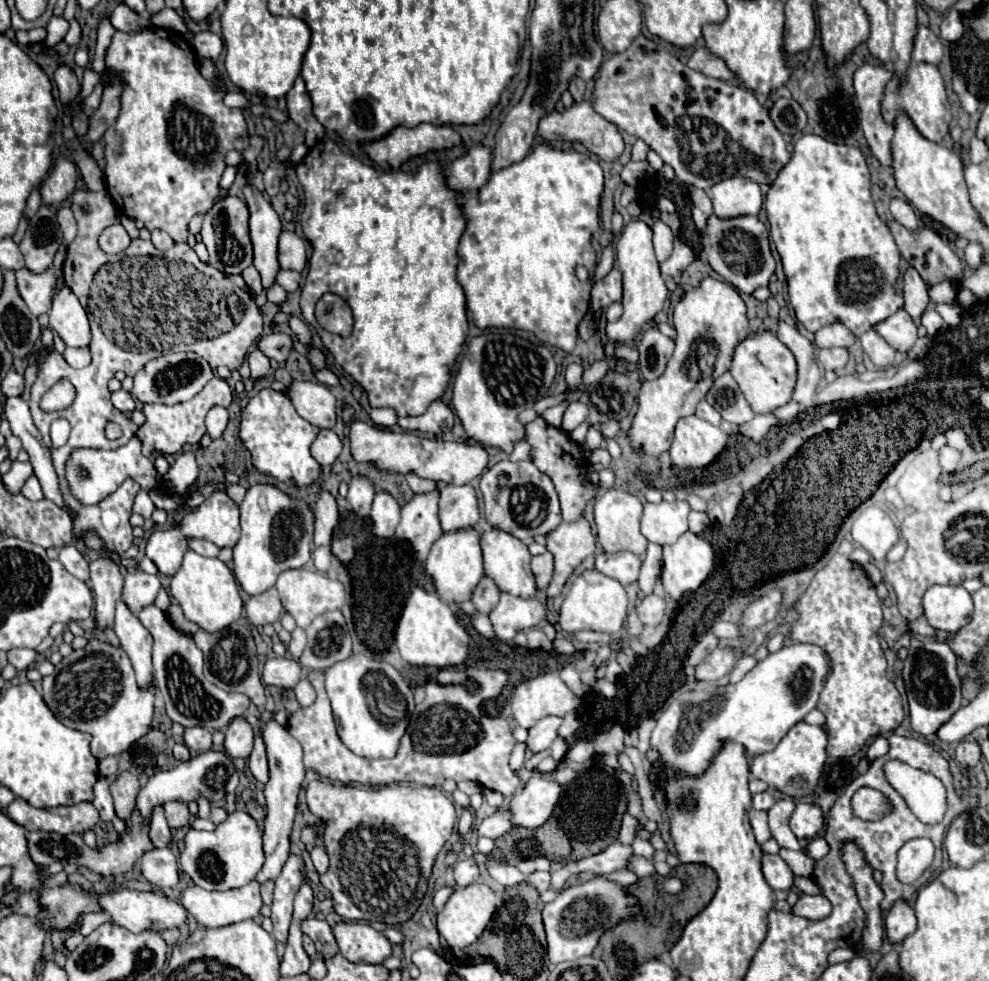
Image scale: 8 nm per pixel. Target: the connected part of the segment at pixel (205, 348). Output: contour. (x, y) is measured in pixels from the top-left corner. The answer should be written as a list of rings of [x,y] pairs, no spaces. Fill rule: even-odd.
[[[76,190],[72,194],[72,210],[78,222],[78,236],[68,246],[62,270],[66,286],[86,306],[88,316],[98,322],[90,324],[92,362],[90,368],[74,370],[66,368],[64,358],[54,358],[54,352],[48,352],[48,356],[40,364],[38,378],[30,388],[30,410],[34,424],[44,438],[44,444],[52,452],[60,490],[64,492],[64,502],[68,510],[74,512],[74,534],[82,538],[86,532],[94,532],[108,552],[122,554],[132,546],[134,540],[128,518],[132,514],[132,502],[140,486],[134,480],[126,480],[114,494],[110,494],[96,506],[82,506],[70,494],[64,478],[64,462],[68,460],[70,450],[78,446],[114,450],[124,446],[138,430],[138,426],[126,414],[118,412],[116,408],[108,408],[108,380],[118,370],[134,376],[148,360],[166,352],[196,352],[206,358],[212,368],[226,366],[230,370],[238,370],[248,348],[262,336],[262,314],[256,306],[254,294],[250,292],[250,288],[244,286],[244,280],[240,276],[226,276],[224,272],[218,272],[208,262],[202,262],[188,244],[174,244],[170,250],[158,250],[150,240],[136,238],[130,244],[130,252],[102,252],[102,248],[98,246],[98,236],[106,226],[116,222],[116,208],[106,190]],[[82,206],[88,206],[90,210],[82,212]],[[60,380],[68,380],[76,388],[74,404],[54,414],[42,412],[38,406],[40,398]],[[54,418],[66,418],[72,424],[70,438],[62,448],[54,448],[48,436],[48,426]],[[108,420],[122,426],[122,442],[112,442],[104,436],[104,424]]]

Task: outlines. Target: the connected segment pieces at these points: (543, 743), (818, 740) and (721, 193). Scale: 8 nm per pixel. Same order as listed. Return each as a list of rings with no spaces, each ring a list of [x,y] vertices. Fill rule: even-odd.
[[[546,716],[542,720],[538,720],[538,724],[534,724],[528,730],[528,740],[526,746],[530,752],[542,752],[546,750],[552,740],[558,736],[558,726],[562,724],[560,716]]]
[[[798,722],[790,732],[780,740],[780,744],[766,754],[758,754],[752,760],[750,772],[764,780],[770,788],[780,790],[782,794],[788,794],[792,798],[808,796],[814,792],[816,782],[822,774],[826,762],[826,732],[822,726],[810,726],[806,722]]]
[[[732,176],[710,188],[710,198],[714,204],[714,214],[720,218],[732,218],[742,214],[756,216],[762,206],[762,190],[754,180],[742,176]]]

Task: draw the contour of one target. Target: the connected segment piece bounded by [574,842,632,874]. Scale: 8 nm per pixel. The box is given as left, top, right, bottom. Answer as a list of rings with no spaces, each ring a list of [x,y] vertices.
[[[620,842],[610,844],[604,852],[598,852],[594,856],[586,856],[582,860],[576,860],[576,868],[580,872],[598,872],[598,874],[606,874],[606,872],[614,872],[620,868],[626,868],[626,860],[632,856],[632,848],[624,846]]]

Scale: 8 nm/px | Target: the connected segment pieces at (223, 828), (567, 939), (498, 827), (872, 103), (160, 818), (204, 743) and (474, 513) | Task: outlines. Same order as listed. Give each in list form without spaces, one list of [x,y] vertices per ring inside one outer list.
[[[244,810],[230,812],[228,818],[222,824],[218,824],[212,832],[188,828],[184,844],[186,848],[180,856],[182,870],[194,880],[196,886],[204,890],[240,888],[252,882],[264,864],[262,830],[258,828],[256,820]]]
[[[594,878],[580,886],[570,886],[558,894],[558,898],[544,906],[544,926],[548,938],[548,958],[552,964],[578,960],[582,956],[590,956],[598,944],[602,932],[612,928],[622,918],[634,916],[638,912],[636,898],[630,896],[624,886]]]
[[[498,810],[490,818],[486,818],[482,824],[478,824],[476,832],[480,836],[488,836],[488,838],[496,840],[496,838],[500,838],[502,834],[506,834],[512,828],[514,828],[514,824],[510,822],[510,812],[508,810]]]
[[[870,64],[860,66],[854,72],[854,88],[856,88],[856,102],[859,109],[860,128],[868,140],[868,146],[880,164],[892,164],[892,138],[894,126],[886,124],[880,114],[880,100],[882,90],[892,74],[884,68],[876,68]]]
[[[156,808],[152,814],[152,824],[150,824],[150,838],[154,842],[156,848],[166,848],[170,844],[172,832],[170,826],[166,824],[166,816],[164,816],[164,808]]]
[[[202,726],[186,728],[184,730],[184,744],[188,748],[196,748],[198,752],[210,750],[212,748],[212,734],[206,728],[202,728]]]
[[[470,484],[440,488],[440,524],[442,530],[474,526],[480,518],[476,490]]]

